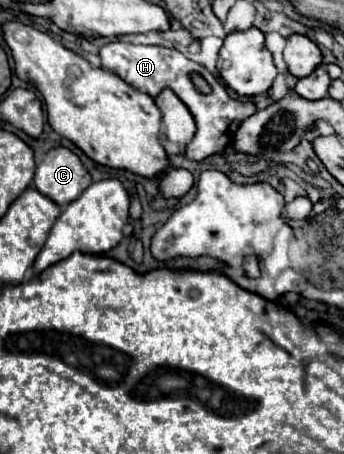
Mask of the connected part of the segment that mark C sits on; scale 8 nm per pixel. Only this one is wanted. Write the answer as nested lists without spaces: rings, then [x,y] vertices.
[[[64,146],[52,148],[34,174],[36,190],[54,200],[58,206],[66,206],[76,200],[90,184],[92,176],[86,166]]]

